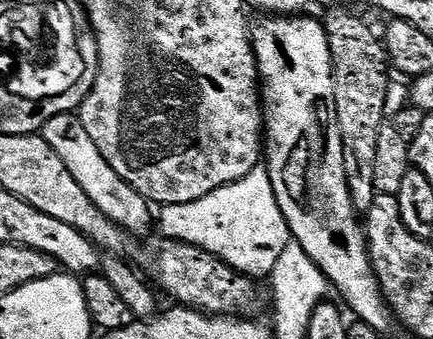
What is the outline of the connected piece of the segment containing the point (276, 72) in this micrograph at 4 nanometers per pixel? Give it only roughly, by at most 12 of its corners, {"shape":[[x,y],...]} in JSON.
{"shape":[[323,23],[250,41],[264,165],[293,241],[350,306],[384,299],[350,203]]}

